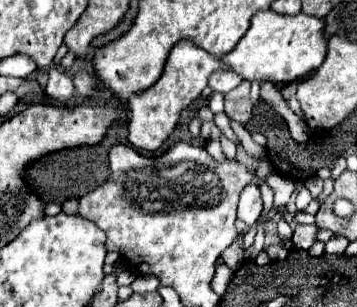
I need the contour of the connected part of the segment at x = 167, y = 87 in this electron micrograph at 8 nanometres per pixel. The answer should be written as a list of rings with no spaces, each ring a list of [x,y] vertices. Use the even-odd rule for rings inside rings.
[[[179,41],[167,59],[161,79],[147,91],[133,95],[129,99],[129,109],[131,109],[129,135],[127,135],[129,143],[143,151],[151,151],[151,153],[157,151],[173,133],[179,121],[179,113],[201,95],[201,91],[207,87],[209,75],[215,69],[227,69],[227,67],[219,57],[197,49],[191,41]]]

